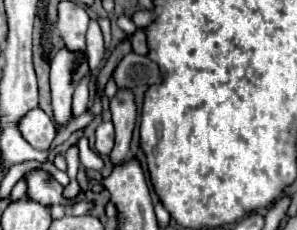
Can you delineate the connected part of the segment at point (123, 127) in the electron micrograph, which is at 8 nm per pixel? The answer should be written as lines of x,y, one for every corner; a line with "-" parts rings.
118,92
110,100
110,112
114,120
114,150
110,154
110,160
114,166
120,166
128,158
128,148
130,148
130,138
136,122
136,106
134,106
134,96
130,92

